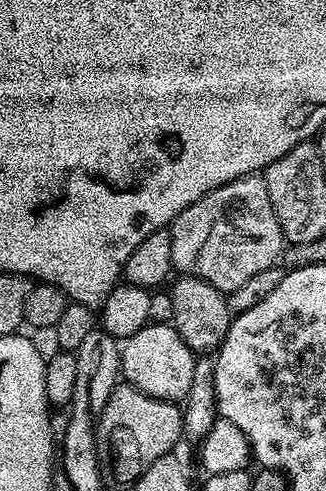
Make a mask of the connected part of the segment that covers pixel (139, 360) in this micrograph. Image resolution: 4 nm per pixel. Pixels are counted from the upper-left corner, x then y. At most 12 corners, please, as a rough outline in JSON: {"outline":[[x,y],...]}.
{"outline":[[151,322],[121,346],[121,374],[142,394],[186,396],[195,351]]}

